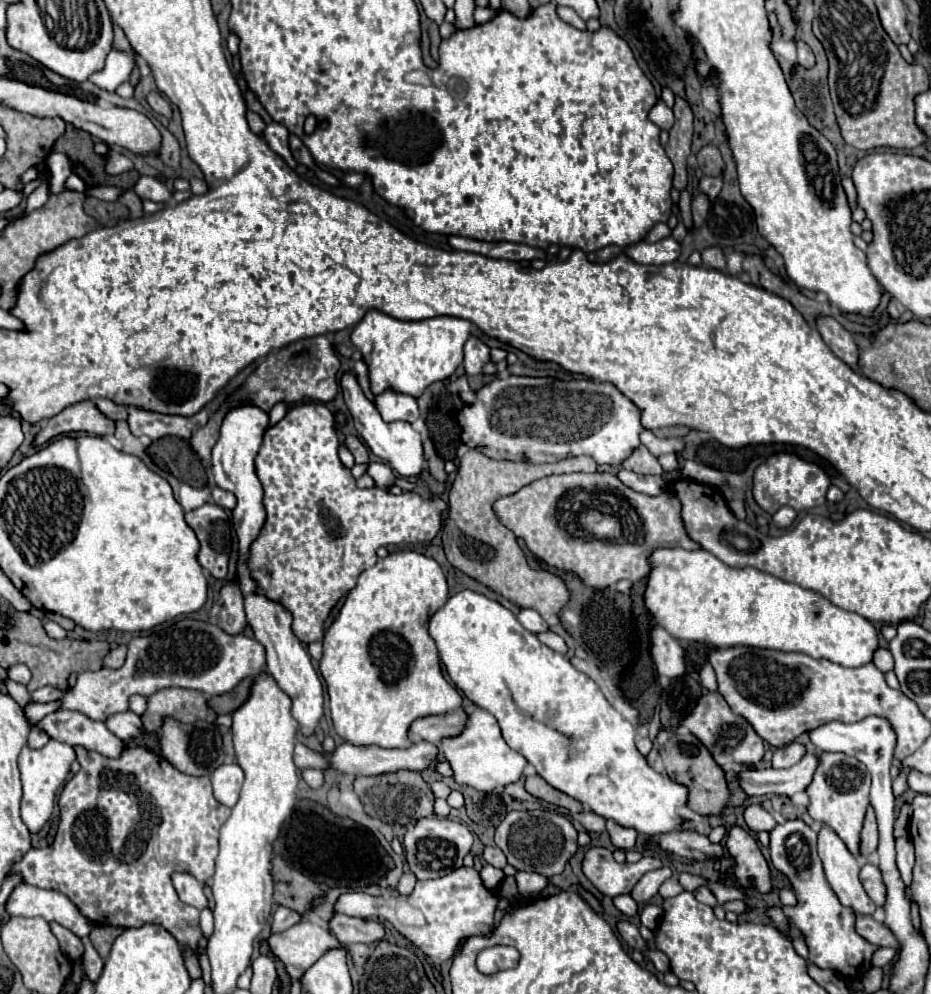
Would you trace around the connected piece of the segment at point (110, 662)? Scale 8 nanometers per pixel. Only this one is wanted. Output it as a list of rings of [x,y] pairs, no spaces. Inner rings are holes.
[[[120,644],[116,648],[112,648],[106,658],[104,658],[104,666],[106,668],[120,668],[124,664],[124,658],[126,658],[126,646]]]

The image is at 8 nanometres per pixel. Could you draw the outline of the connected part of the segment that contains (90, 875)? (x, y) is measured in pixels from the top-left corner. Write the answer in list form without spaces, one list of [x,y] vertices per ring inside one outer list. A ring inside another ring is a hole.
[[[82,746],[74,750],[80,772],[60,792],[60,824],[54,842],[46,848],[30,848],[10,872],[20,874],[30,886],[66,894],[94,926],[160,924],[180,946],[192,946],[200,956],[200,914],[180,901],[170,874],[188,872],[194,878],[212,878],[218,832],[232,810],[216,802],[210,778],[184,774],[148,748],[126,748],[120,758],[104,758]],[[86,814],[94,814],[96,822],[106,820],[106,842],[90,840],[94,822],[80,820]]]

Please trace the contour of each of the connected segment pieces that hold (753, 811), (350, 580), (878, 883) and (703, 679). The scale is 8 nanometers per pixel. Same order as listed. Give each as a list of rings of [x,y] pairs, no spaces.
[[[750,804],[750,806],[746,806],[746,810],[744,810],[744,820],[746,820],[746,824],[750,826],[750,830],[754,830],[754,832],[760,832],[760,830],[770,832],[770,830],[776,826],[774,816],[772,816],[770,812],[766,812],[760,804]]]
[[[304,402],[288,408],[286,416],[270,426],[256,456],[256,474],[264,488],[266,524],[252,544],[248,566],[268,598],[282,602],[294,616],[292,630],[300,642],[310,644],[322,638],[322,626],[334,604],[346,596],[362,570],[376,564],[376,550],[388,544],[430,542],[440,530],[440,514],[446,502],[440,498],[422,500],[414,492],[392,494],[380,488],[360,490],[356,478],[338,458],[338,430],[334,414],[320,402]]]
[[[866,862],[860,870],[860,880],[862,880],[862,886],[868,892],[868,896],[874,900],[874,904],[882,906],[884,898],[886,898],[886,888],[882,884],[882,874],[880,874],[878,866]]]
[[[706,662],[702,668],[700,668],[699,672],[699,682],[700,684],[707,689],[708,691],[717,690],[717,679],[714,676],[714,670],[712,670],[712,666]]]

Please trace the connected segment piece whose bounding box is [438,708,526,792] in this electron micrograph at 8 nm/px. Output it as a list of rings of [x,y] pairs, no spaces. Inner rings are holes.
[[[470,708],[468,726],[456,738],[440,740],[438,750],[448,760],[454,772],[454,780],[460,786],[472,786],[480,792],[490,792],[496,786],[506,786],[510,782],[516,782],[526,766],[526,758],[504,742],[496,718],[482,708]]]

